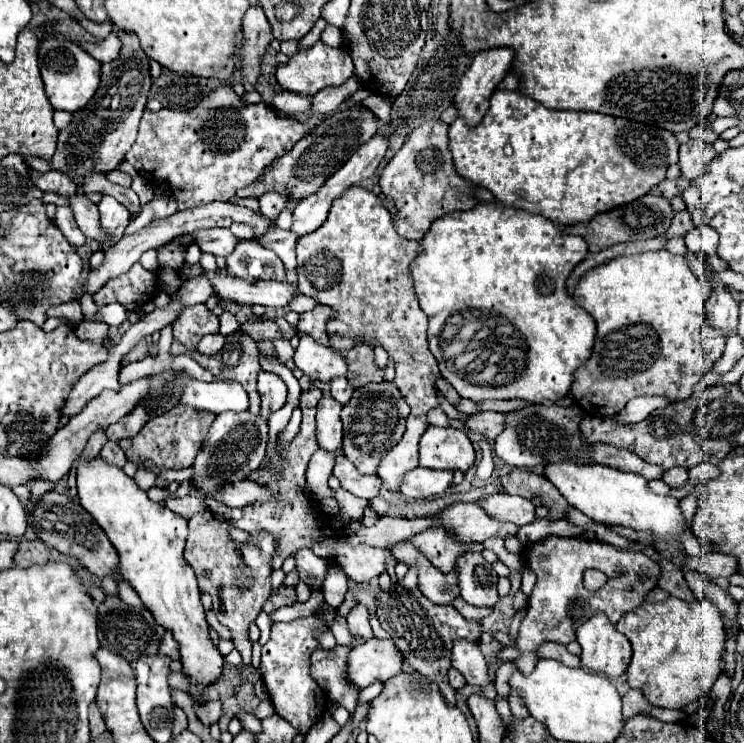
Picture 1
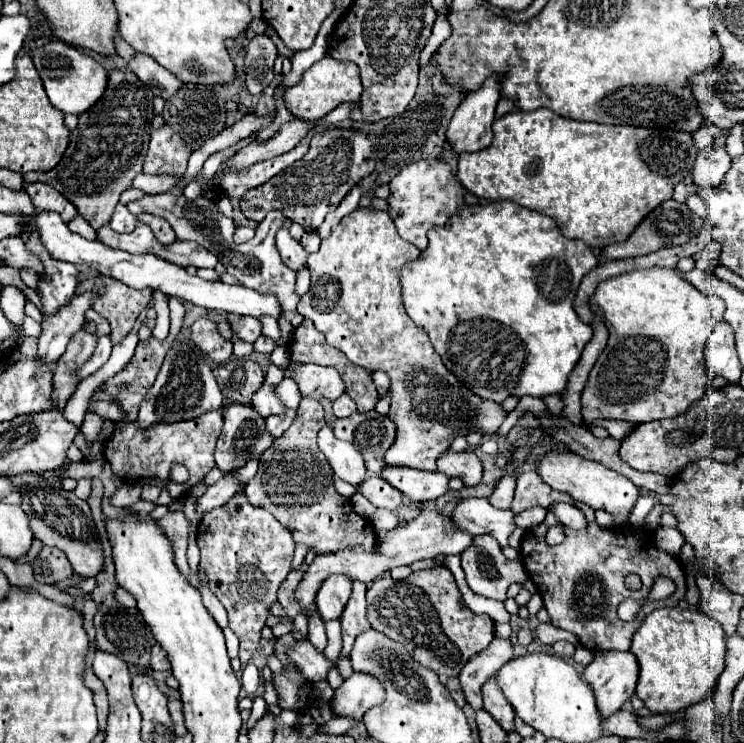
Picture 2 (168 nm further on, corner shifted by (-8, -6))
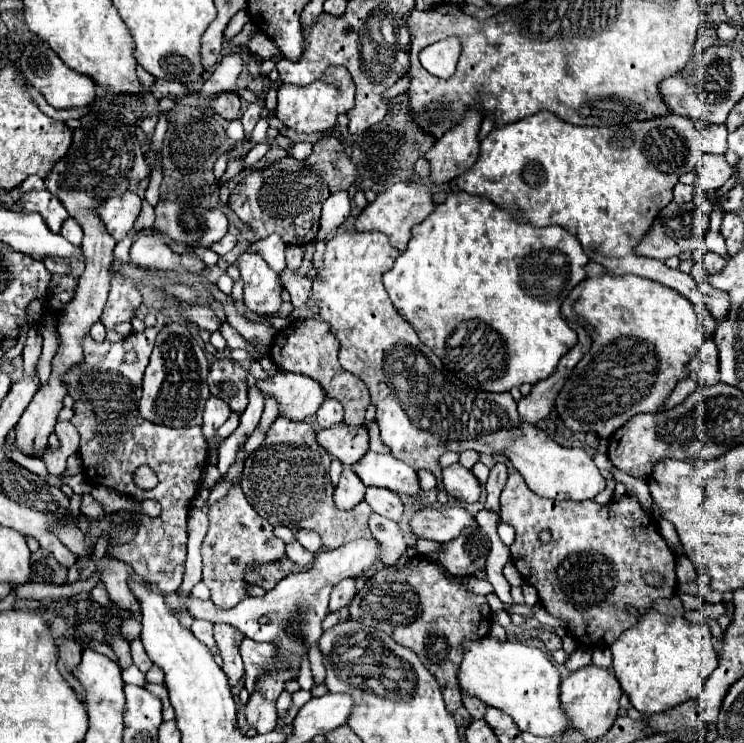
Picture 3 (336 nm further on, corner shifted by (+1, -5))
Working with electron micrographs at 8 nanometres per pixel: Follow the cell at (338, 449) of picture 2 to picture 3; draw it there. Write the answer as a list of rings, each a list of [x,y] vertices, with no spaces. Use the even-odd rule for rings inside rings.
[[[344,466],[340,482],[338,482],[336,490],[334,490],[334,502],[336,502],[336,506],[340,510],[348,510],[348,508],[356,506],[364,498],[364,492],[366,492],[364,482],[358,476],[354,476],[354,472],[352,472],[350,466]]]

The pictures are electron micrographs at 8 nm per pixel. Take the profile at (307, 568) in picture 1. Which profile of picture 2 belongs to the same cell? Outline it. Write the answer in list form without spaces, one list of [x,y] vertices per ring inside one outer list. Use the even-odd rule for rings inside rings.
[[[331,575],[331,579],[327,579],[323,583],[323,587],[319,589],[317,595],[317,609],[323,621],[331,621],[331,619],[339,619],[349,597],[351,597],[351,579],[347,579],[345,575]]]

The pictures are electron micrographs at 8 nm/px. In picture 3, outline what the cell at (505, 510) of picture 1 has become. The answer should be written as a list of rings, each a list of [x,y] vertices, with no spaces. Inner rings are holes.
[[[434,506],[416,512],[410,522],[418,538],[434,542],[450,542],[462,534],[464,528],[476,528],[476,518],[462,506]]]

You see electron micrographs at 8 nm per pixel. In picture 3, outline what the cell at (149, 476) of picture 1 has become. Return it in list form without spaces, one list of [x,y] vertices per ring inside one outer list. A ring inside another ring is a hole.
[[[84,494],[82,496],[82,506],[80,506],[80,512],[94,518],[94,520],[100,520],[104,516],[104,510],[102,510],[102,504],[98,500],[94,500],[90,494]]]

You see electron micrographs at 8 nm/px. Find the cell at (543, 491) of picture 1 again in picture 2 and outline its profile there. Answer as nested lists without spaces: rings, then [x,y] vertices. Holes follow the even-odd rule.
[[[523,471],[517,477],[517,489],[515,489],[515,499],[511,503],[511,511],[519,515],[525,509],[531,509],[535,505],[545,507],[547,517],[541,525],[531,527],[531,529],[525,531],[525,537],[523,537],[523,543],[521,543],[523,565],[525,565],[531,581],[537,585],[539,595],[543,597],[545,609],[551,615],[551,623],[555,627],[571,631],[583,647],[589,647],[593,653],[609,651],[609,649],[629,651],[635,631],[639,629],[643,619],[653,609],[677,607],[677,603],[685,597],[687,587],[685,587],[685,569],[683,569],[683,565],[679,565],[679,561],[673,555],[661,551],[655,545],[651,531],[647,531],[643,527],[633,527],[633,525],[613,527],[613,529],[599,527],[597,521],[595,521],[595,511],[589,505],[575,503],[575,499],[571,499],[567,493],[551,489],[547,483],[541,481],[541,477],[535,471]],[[559,501],[571,503],[577,509],[581,509],[589,523],[581,531],[573,531],[569,527],[563,527],[565,529],[565,541],[561,545],[549,547],[545,543],[545,531],[553,525],[559,525],[559,519],[551,511],[551,507]],[[629,573],[637,573],[643,579],[641,591],[629,591],[625,587],[623,579]],[[659,575],[665,575],[665,577],[673,579],[675,585],[677,585],[677,591],[669,599],[645,603],[643,609],[637,613],[637,617],[631,623],[621,621],[617,617],[617,605],[625,599],[647,599],[647,595],[653,587],[653,581]]]

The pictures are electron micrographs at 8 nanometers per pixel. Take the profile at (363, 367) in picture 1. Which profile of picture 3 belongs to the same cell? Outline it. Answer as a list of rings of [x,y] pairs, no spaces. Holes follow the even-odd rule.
[[[294,320],[290,326],[286,326],[284,330],[280,330],[274,338],[274,344],[270,346],[270,358],[276,366],[280,366],[286,372],[300,372],[300,374],[308,374],[312,376],[316,382],[320,382],[320,386],[326,390],[326,396],[334,396],[344,404],[344,422],[346,424],[364,424],[364,414],[366,408],[370,404],[370,394],[366,384],[346,372],[340,362],[338,362],[338,340],[330,334],[328,324],[324,322],[314,322],[314,320]]]

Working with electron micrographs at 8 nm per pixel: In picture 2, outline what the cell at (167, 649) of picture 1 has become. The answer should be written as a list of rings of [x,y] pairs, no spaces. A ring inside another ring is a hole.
[[[153,645],[153,649],[151,649],[151,669],[153,671],[169,671],[171,669],[171,665],[159,645]]]

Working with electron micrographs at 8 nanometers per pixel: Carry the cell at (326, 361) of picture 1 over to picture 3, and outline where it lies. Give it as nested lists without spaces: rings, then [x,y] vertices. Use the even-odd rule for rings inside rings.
[[[278,370],[270,380],[258,380],[256,386],[272,394],[280,402],[280,414],[290,420],[306,420],[306,416],[316,414],[326,398],[322,386],[312,378],[284,370]]]

